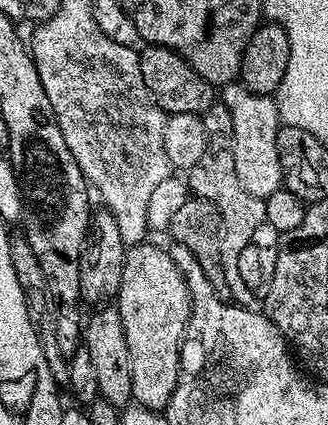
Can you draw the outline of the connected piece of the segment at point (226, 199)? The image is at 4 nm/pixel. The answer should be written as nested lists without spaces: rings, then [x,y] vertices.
[[[215,104],[200,117],[204,128],[210,133],[210,145],[206,147],[204,156],[200,156],[200,160],[196,160],[194,167],[188,171],[188,190],[193,197],[216,204],[222,217],[220,256],[224,260],[224,276],[230,289],[230,298],[237,305],[250,308],[255,305],[256,294],[244,280],[240,263],[252,240],[252,232],[256,232],[256,228],[266,221],[266,200],[252,196],[252,192],[240,184],[240,176],[236,176],[236,160],[232,152],[232,112],[228,112],[228,108],[221,104]]]

